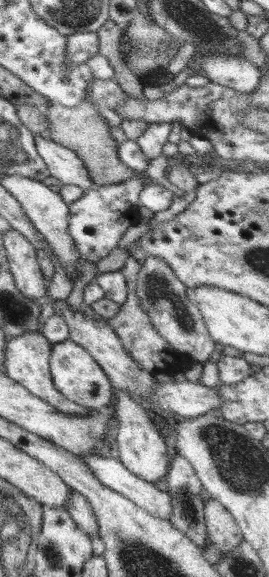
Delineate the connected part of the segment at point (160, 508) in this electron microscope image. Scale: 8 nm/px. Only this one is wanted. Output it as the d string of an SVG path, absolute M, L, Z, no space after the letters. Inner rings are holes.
M93 453L79 457L106 488L119 492L152 516L171 520L173 498L168 491L162 491L154 483L132 474L115 455Z

